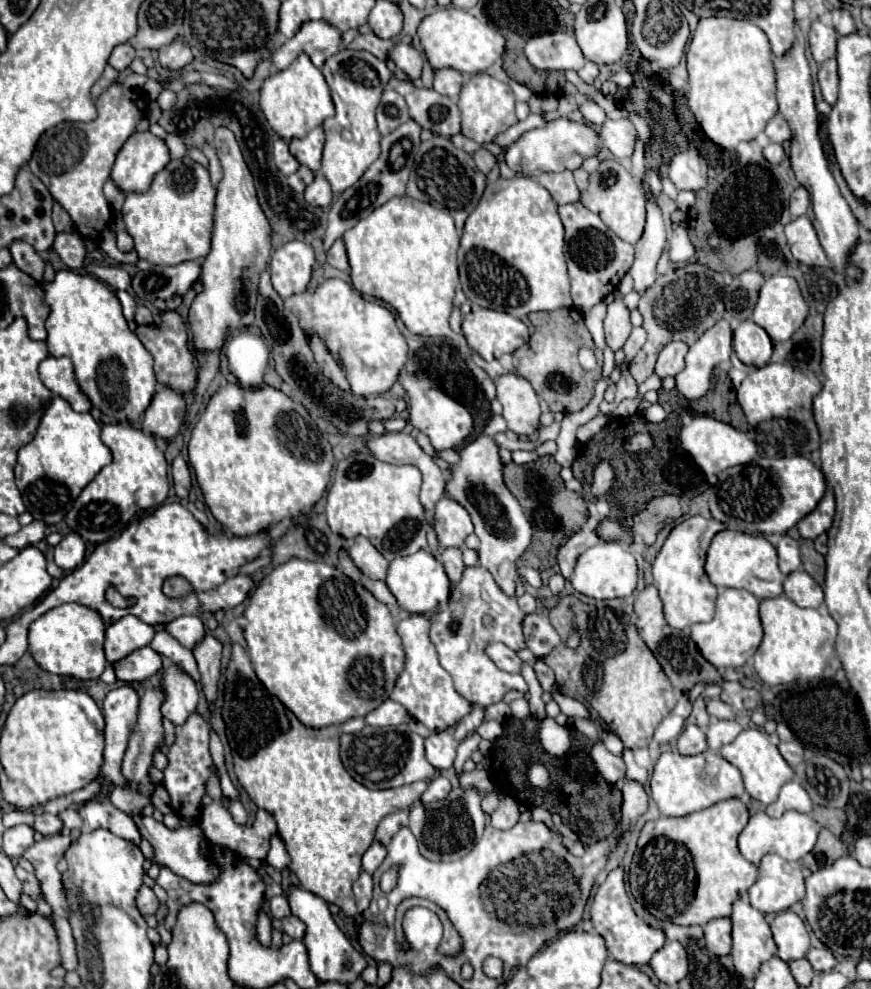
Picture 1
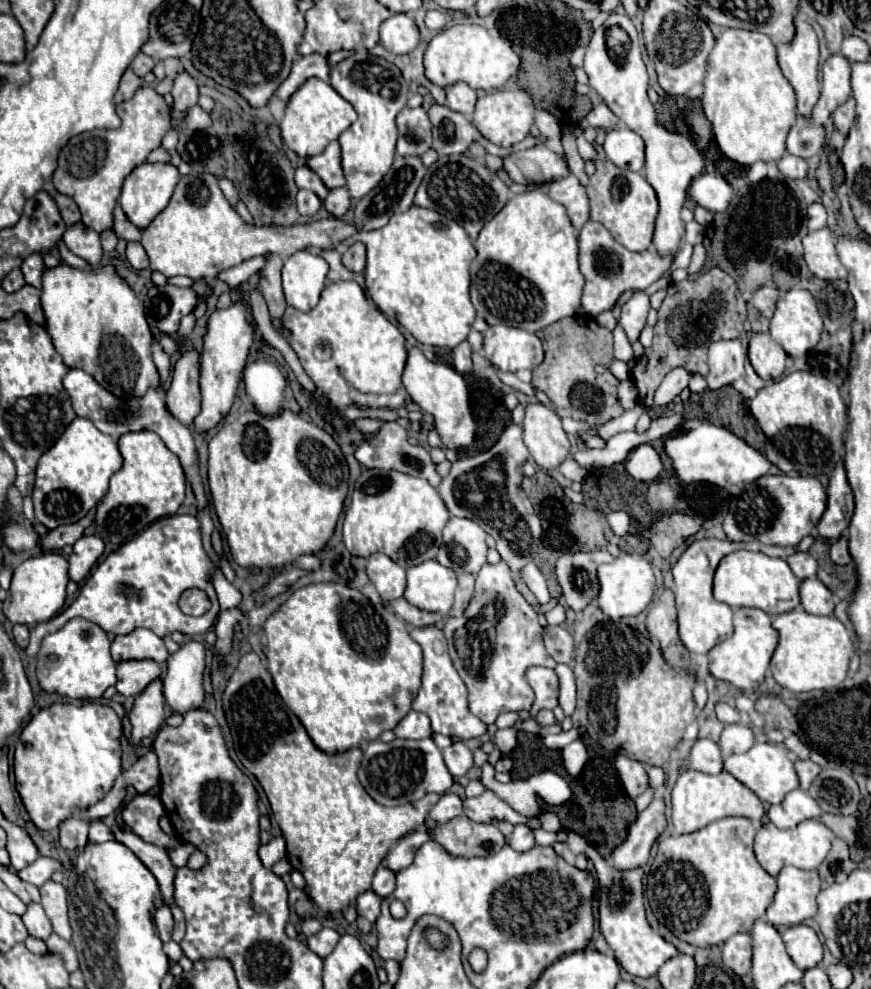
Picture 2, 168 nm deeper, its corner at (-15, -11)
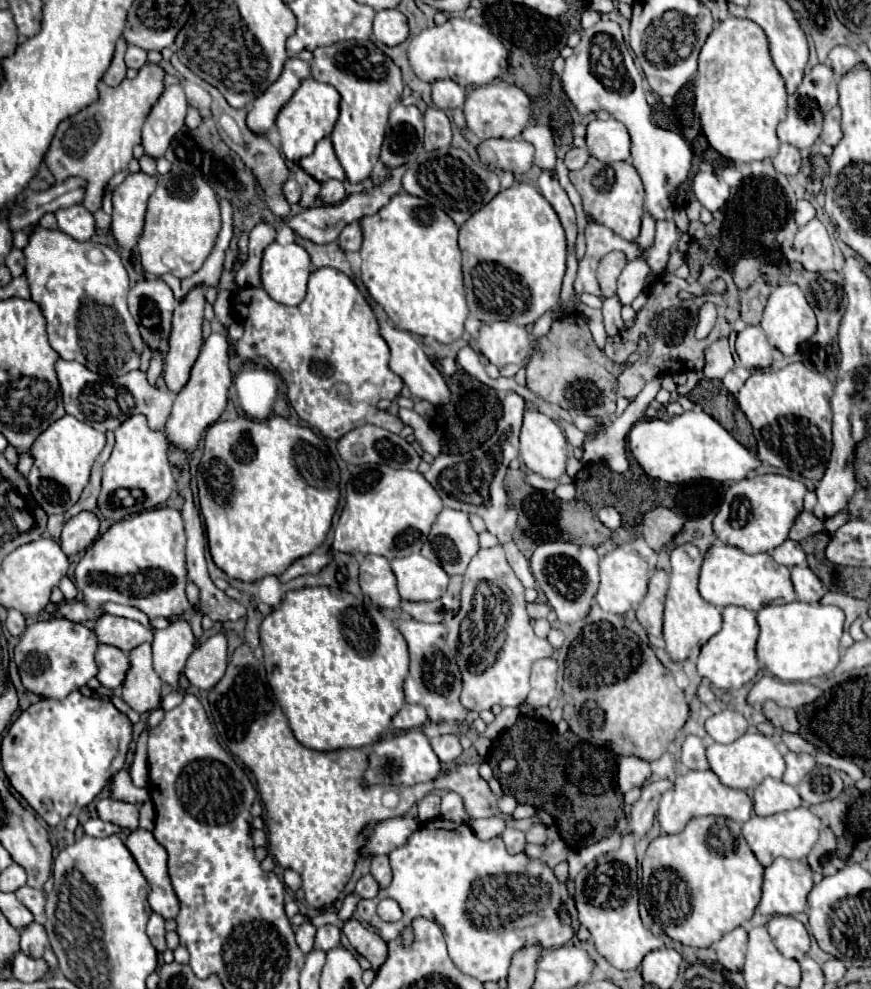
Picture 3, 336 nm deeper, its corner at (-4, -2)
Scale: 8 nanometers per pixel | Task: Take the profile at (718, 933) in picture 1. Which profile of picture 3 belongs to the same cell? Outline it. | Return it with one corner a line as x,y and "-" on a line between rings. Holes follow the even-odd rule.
736,927
734,931
726,933
716,945
716,955
718,961
728,969
728,971
742,971
744,965
744,955
746,955
746,943
748,935
744,927

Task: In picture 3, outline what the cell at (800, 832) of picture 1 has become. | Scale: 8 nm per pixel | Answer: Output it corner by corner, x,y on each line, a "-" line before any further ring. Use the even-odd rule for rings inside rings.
798,807
792,811
784,811
784,813
774,813
768,817
760,817
760,815
752,815
744,825
742,825
742,835
746,839
746,843
750,845
752,853
756,855
756,859
766,867
772,863
772,859
776,857
786,857
786,859
804,859
812,845
818,839
818,831
820,831
820,819
806,807

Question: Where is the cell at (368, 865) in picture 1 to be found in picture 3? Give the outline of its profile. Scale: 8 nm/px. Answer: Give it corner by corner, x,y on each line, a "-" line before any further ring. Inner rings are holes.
364,875
358,885
356,885
356,893
362,897
362,899
374,899
378,895
378,885
374,881
372,875

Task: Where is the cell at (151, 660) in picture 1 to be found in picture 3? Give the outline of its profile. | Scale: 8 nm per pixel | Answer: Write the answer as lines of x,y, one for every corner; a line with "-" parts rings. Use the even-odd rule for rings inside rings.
98,645
96,651
96,665
98,665
98,675
96,679
102,683
106,689
114,689
122,685
126,671
128,671
128,655
120,649
112,649
110,645

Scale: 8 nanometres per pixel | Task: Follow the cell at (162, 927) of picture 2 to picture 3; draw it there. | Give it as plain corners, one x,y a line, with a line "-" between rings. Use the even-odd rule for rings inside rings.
152,913
150,921
148,921
148,937
152,941
152,945
156,947
158,953
166,951
166,929
164,929
164,919
156,913

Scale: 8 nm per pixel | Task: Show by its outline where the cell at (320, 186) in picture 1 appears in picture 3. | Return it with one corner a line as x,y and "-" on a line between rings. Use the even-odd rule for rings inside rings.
330,179
330,181
322,183
320,199
322,199
326,205
334,205
334,203
340,203
344,197
346,197
346,191
344,191
344,183
342,183
342,181

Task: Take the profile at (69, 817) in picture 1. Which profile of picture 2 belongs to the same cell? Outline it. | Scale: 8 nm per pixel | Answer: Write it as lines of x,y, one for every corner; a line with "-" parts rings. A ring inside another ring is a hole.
101,820
89,822
89,842
107,842
111,838
113,838
111,830

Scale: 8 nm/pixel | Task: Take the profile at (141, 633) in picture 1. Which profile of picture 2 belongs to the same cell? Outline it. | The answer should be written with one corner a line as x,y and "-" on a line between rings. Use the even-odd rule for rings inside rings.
135,628
127,636
117,636
111,644
111,656
115,662
125,660
155,660
163,664
169,658
165,642
147,628

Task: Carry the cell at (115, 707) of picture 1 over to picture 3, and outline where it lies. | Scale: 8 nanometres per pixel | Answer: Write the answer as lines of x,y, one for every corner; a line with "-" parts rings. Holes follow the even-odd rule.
150,643
132,649
128,659
130,659
130,669
122,685
122,699
138,713
160,707
162,681
152,667

